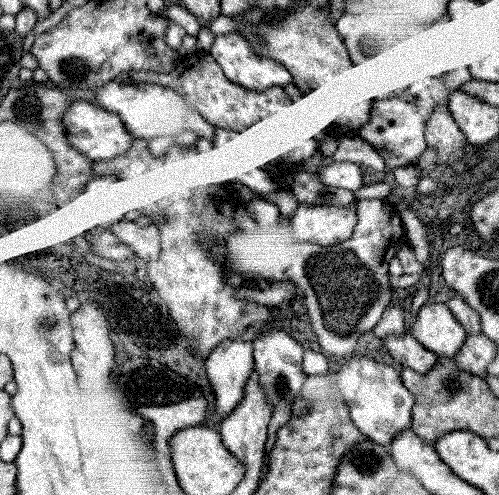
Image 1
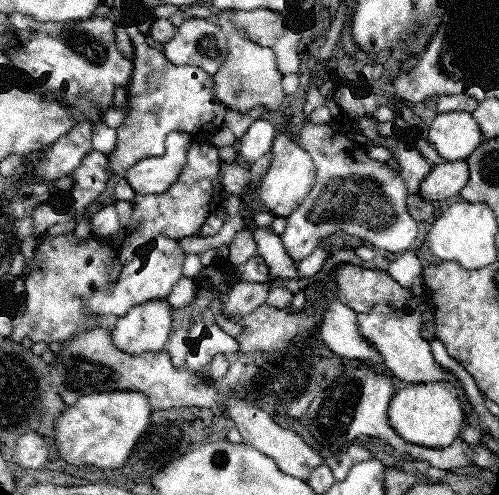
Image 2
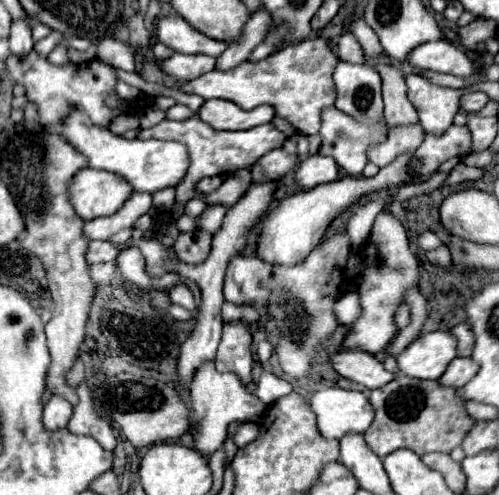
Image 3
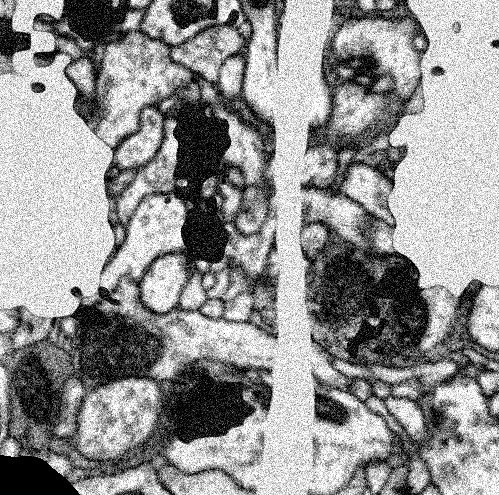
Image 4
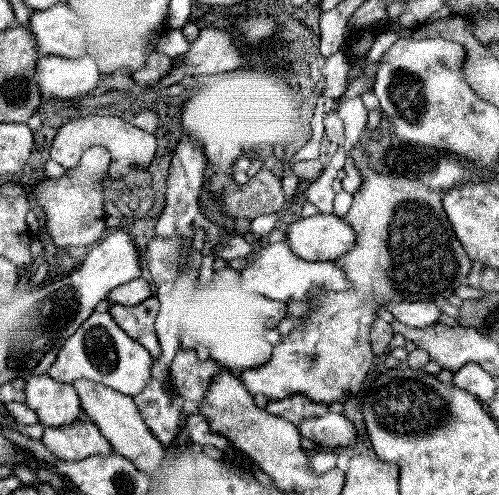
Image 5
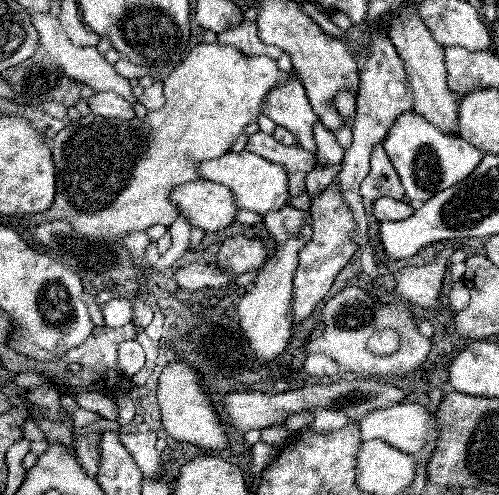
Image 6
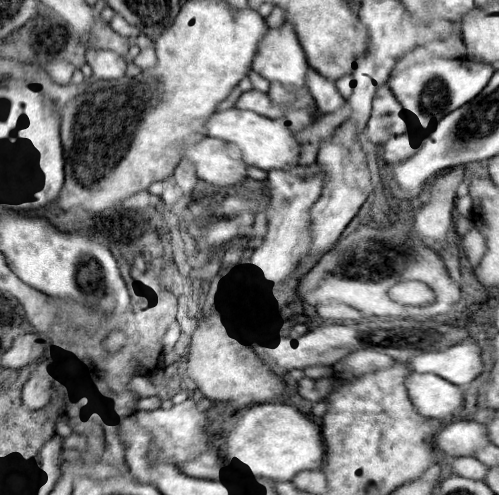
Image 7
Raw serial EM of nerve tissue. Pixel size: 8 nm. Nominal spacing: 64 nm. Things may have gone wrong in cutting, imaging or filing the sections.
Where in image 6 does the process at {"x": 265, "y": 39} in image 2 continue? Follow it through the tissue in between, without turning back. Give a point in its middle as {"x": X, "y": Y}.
{"x": 423, "y": 59}

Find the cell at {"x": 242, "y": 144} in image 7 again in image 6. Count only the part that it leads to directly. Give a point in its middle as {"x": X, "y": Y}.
{"x": 256, "y": 184}

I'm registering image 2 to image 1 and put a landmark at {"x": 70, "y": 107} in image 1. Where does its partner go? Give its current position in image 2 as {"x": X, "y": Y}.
{"x": 104, "y": 341}

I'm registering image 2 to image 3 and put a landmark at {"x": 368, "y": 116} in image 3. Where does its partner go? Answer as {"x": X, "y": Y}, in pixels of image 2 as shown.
{"x": 236, "y": 57}

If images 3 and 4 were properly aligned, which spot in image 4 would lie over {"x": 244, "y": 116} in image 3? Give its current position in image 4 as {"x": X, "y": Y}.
{"x": 148, "y": 135}

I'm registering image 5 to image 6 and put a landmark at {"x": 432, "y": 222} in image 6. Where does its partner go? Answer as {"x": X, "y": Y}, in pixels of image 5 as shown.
{"x": 78, "y": 294}

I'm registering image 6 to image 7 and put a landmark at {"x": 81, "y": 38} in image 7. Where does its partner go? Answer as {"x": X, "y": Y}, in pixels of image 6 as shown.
{"x": 78, "y": 78}

